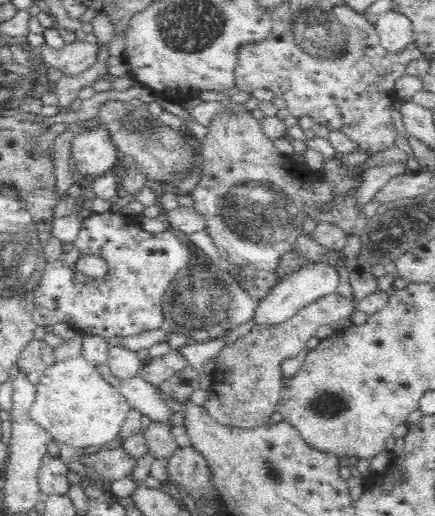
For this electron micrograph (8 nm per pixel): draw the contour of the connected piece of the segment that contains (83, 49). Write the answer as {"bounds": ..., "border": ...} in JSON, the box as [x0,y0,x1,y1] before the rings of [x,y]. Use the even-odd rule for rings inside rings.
{"bounds":[38,40,97,77],"border":[[[85,40],[64,44],[61,48],[44,42],[38,46],[48,65],[58,69],[64,77],[78,77],[96,62],[97,44]]]}

